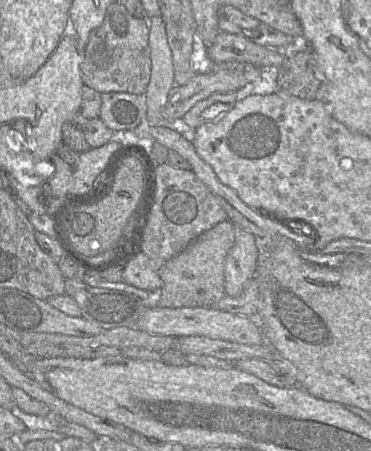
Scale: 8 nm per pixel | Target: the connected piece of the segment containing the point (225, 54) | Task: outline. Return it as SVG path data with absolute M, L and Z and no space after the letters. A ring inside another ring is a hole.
M220 31L213 44L207 48L208 57L214 62L239 61L256 67L281 68L285 57L278 51L258 45L242 34Z

